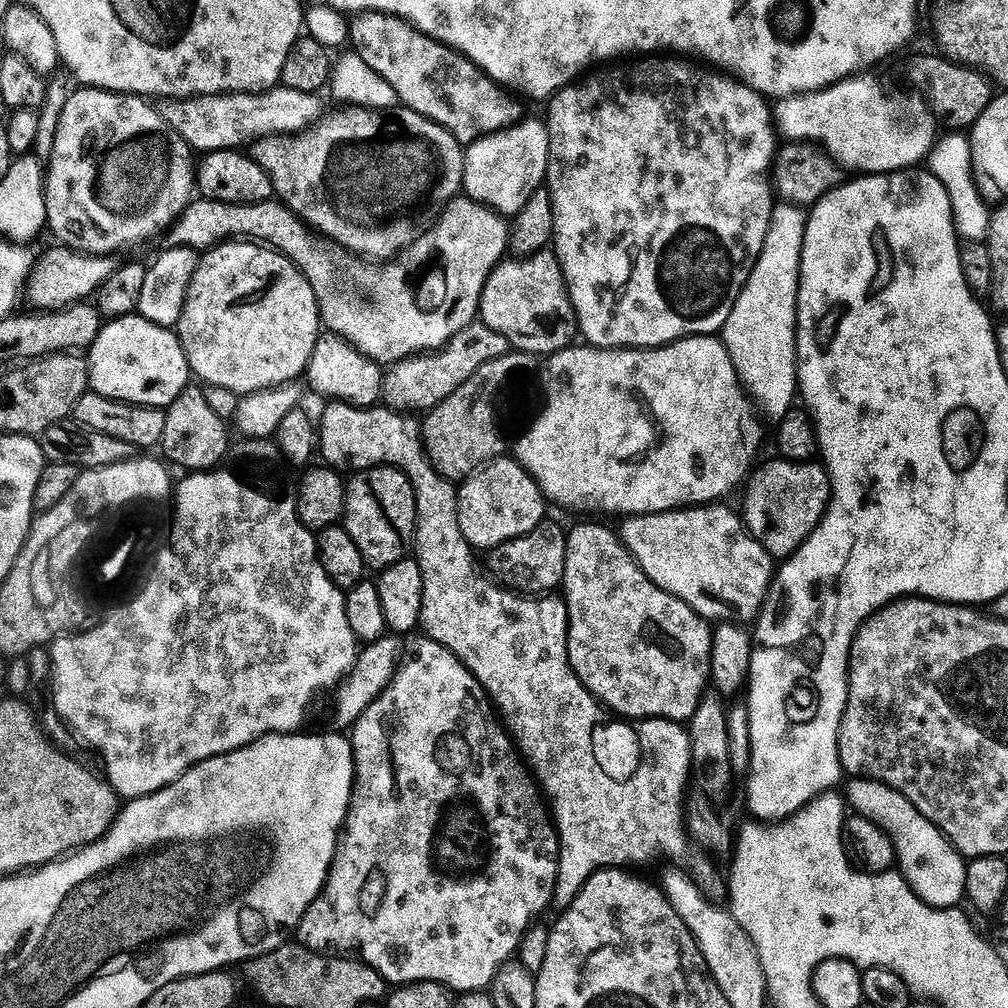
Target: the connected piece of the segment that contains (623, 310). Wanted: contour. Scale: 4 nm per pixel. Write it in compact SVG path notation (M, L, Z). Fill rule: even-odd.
M652 54L647 58L636 58L633 60L636 60L633 64L620 62L615 66L605 67L608 68L605 72L593 71L588 74L593 74L593 76L585 75L583 78L577 79L569 84L567 88L556 93L547 105L547 108L549 108L548 116L546 115L548 126L548 179L546 181L546 191L548 199L552 201L552 217L554 218L551 243L554 245L555 254L560 260L564 283L568 286L568 296L572 299L572 305L576 311L579 335L581 337L585 336L588 339L585 341L594 348L662 348L666 344L673 344L676 340L685 340L687 336L716 336L723 329L724 323L730 318L730 314L734 310L734 306L738 302L738 298L742 294L742 290L746 286L746 282L762 254L762 246L766 242L766 234L770 230L774 207L774 184L770 179L769 173L773 171L778 155L778 143L776 144L776 140L778 141L778 129L774 123L774 112L770 107L769 101L735 75L725 74L723 71L713 70L708 66L699 68L698 65L691 64L688 61L691 59L688 58L677 58L672 54Z

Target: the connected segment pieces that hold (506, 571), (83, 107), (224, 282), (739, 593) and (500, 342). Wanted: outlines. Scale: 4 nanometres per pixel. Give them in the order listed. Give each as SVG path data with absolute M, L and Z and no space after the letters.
M545 522L530 534L519 536L517 540L506 542L502 546L491 549L487 553L488 568L501 589L524 598L544 598L561 587L564 583L564 567L566 566L566 550L568 541L565 529Z
M87 86L79 89L81 92L73 91L66 102L66 110L62 110L62 118L58 122L58 134L54 142L54 154L52 161L46 166L46 183L44 186L44 201L48 211L47 227L57 236L63 247L70 248L74 252L90 256L112 258L115 252L128 252L139 244L148 244L165 235L172 226L187 210L197 195L196 170L197 161L190 145L179 136L174 129L164 121L163 116L155 107L151 108L147 99L131 94L118 92L105 92L102 88L90 88Z
M225 242L216 245L215 248L200 256L200 264L196 267L194 278L188 287L188 297L184 303L184 309L180 315L178 325L180 345L188 359L188 366L193 377L202 380L205 385L224 387L237 394L251 394L265 392L283 385L289 385L299 381L308 371L308 363L314 354L316 344L322 335L322 321L320 319L320 307L316 301L314 290L310 282L298 271L281 252L274 252L267 246L261 246L255 242Z
M713 502L707 506L693 506L675 512L658 512L647 516L629 516L623 521L624 524L618 528L618 535L624 541L628 552L638 562L638 566L650 578L650 582L654 582L662 590L666 590L671 596L676 596L682 602L686 602L686 606L690 606L703 620L715 622L717 625L737 625L752 626L759 620L761 612L764 611L765 604L768 603L768 594L772 591L774 583L774 561L772 555L768 553L744 527L744 521L739 515L736 516L728 508L721 503Z
M473 322L466 326L449 344L438 352L421 354L410 360L393 364L382 376L382 400L388 408L399 414L427 414L438 407L458 386L466 386L478 370L495 365L510 352L510 345L498 330L490 330L483 322Z

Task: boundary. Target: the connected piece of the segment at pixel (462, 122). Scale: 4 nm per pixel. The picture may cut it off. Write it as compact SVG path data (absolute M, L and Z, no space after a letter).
M387 12L359 13L350 24L350 44L366 65L394 88L396 99L403 107L412 108L418 114L434 120L462 146L475 144L482 137L493 136L495 132L506 132L525 119L526 113L520 109L521 101L509 89L491 80L470 57L421 32L401 17L390 16Z

